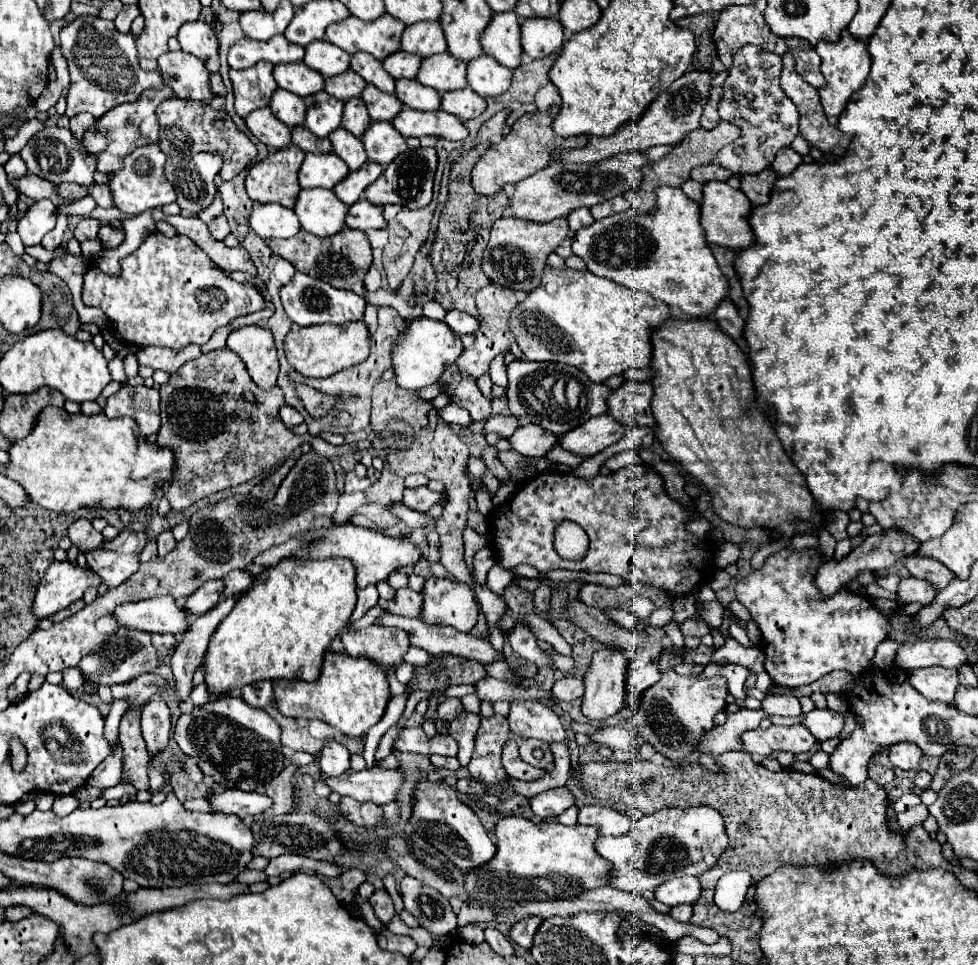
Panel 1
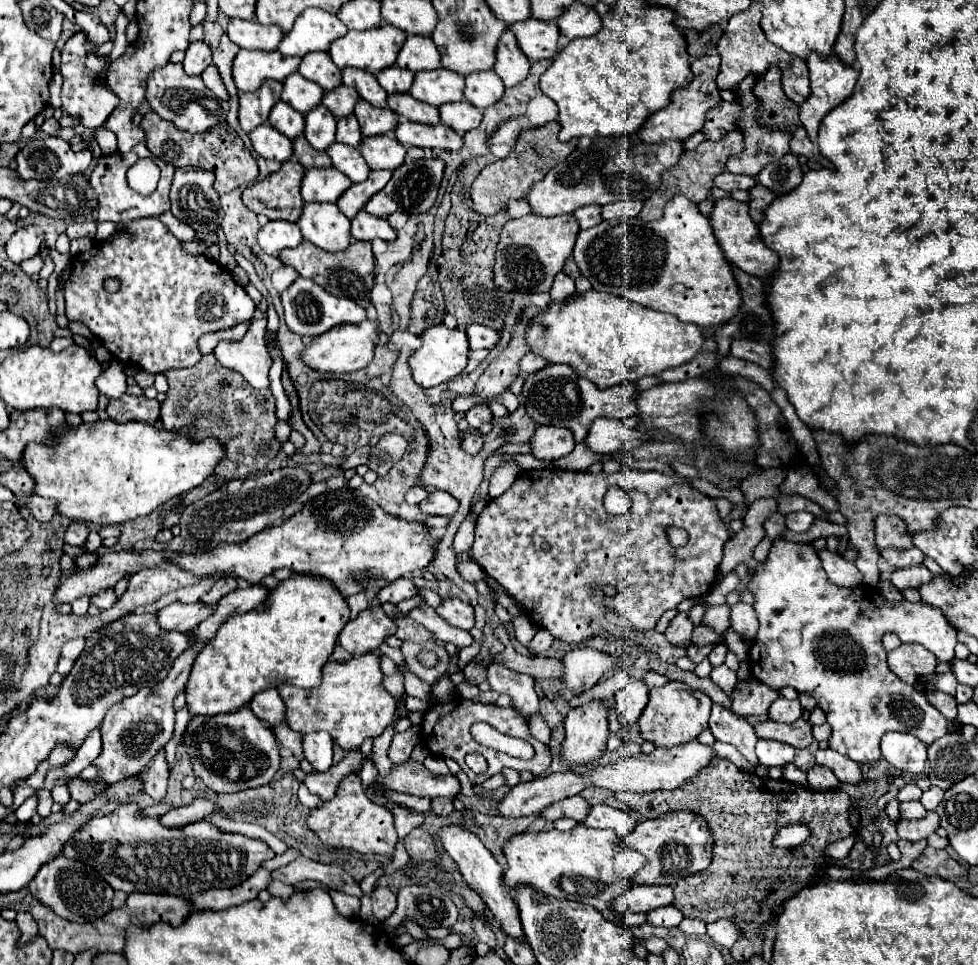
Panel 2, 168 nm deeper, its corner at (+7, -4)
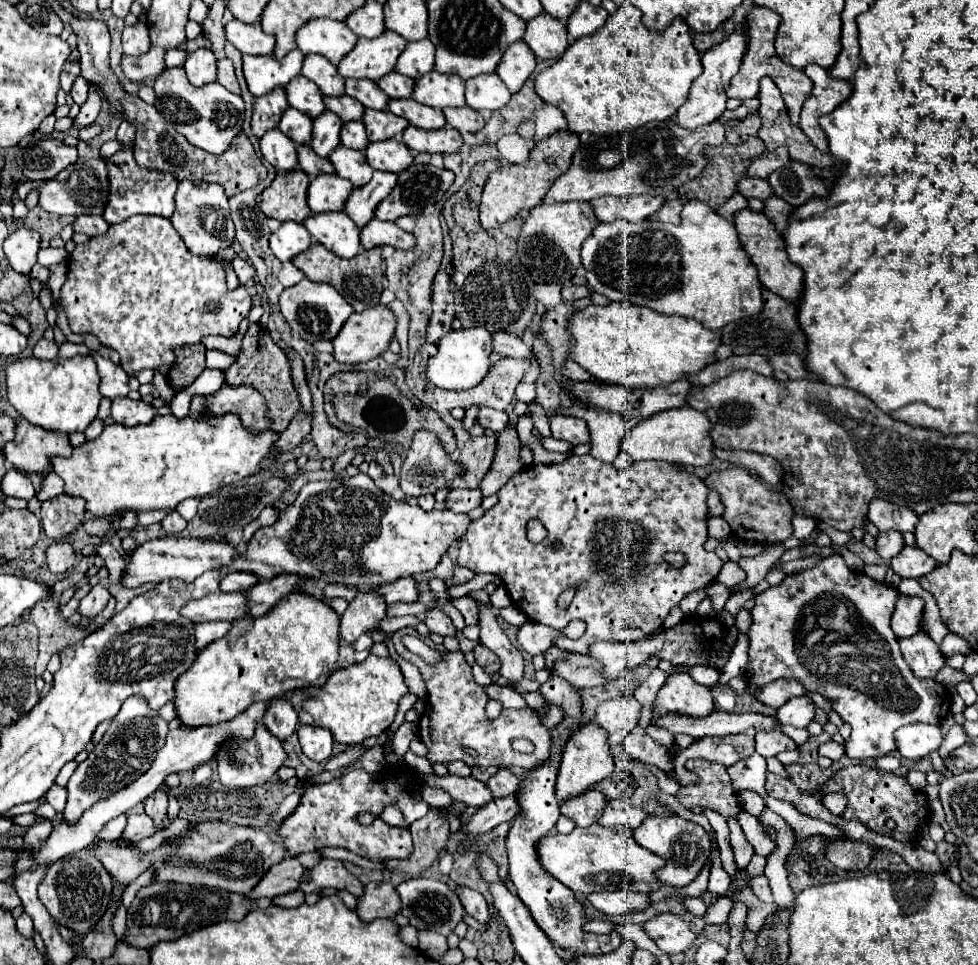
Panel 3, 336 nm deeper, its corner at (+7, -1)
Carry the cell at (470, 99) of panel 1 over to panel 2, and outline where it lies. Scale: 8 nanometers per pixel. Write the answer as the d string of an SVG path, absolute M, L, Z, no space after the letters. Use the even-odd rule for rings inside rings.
M467 101L441 105L439 113L441 113L441 123L445 123L447 127L451 127L457 133L467 133L467 131L475 129L481 123L481 117L483 117L481 111L475 109Z

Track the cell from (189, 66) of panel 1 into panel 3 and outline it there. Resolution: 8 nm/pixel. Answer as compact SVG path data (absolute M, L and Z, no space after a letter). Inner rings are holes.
M167 68L163 74L157 76L155 84L157 102L155 108L165 116L167 122L175 126L179 134L183 134L193 146L207 150L211 154L221 154L229 146L229 140L241 130L245 108L241 96L231 94L225 90L219 82L205 84L205 86L193 86L183 68Z

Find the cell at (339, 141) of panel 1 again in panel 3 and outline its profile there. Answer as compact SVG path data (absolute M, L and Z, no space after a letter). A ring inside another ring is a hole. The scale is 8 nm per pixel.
M339 144L331 152L329 160L335 166L335 172L341 178L347 178L353 186L363 186L371 180L373 168L369 168L369 164L365 160L365 154L361 150L353 150L353 148L347 148L347 146Z

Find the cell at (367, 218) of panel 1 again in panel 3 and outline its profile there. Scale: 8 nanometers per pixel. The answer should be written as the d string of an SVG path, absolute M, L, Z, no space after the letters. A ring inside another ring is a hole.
M371 218L369 224L361 228L361 246L367 250L385 244L391 244L393 248L409 250L415 246L415 240L413 234L401 230L395 222L381 222L377 218Z

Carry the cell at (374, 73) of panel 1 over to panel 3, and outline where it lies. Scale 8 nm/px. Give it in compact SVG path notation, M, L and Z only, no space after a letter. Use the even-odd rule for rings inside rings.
M347 78L345 80L345 94L359 100L365 108L373 108L373 110L385 110L387 102L389 102L389 98L377 86L377 82L365 80L365 78L359 78L359 80Z

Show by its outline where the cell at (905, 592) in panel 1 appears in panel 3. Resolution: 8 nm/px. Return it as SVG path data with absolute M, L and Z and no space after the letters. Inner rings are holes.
M907 546L905 552L901 552L901 556L891 560L893 572L899 574L901 578L921 578L921 576L927 576L935 566L937 566L937 562L931 556L927 556L919 548L911 548L911 546Z

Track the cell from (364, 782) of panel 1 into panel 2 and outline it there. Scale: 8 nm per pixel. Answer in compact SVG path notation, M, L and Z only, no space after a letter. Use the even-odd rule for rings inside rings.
M407 761L403 765L393 765L387 777L379 777L379 781L395 791L417 795L417 797L451 797L455 799L461 785L455 775L435 775L423 763Z

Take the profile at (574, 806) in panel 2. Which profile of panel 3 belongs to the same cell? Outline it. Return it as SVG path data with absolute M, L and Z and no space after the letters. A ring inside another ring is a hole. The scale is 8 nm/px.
M589 790L583 792L581 796L573 796L573 800L561 802L559 810L563 816L571 818L577 826L587 826L599 820L605 802L607 800L599 790Z

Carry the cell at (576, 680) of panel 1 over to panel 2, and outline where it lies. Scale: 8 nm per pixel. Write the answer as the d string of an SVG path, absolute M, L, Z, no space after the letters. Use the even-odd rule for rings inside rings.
M579 647L565 655L565 677L563 683L573 691L591 689L601 675L611 671L617 665L617 657L609 653L601 653L597 649Z

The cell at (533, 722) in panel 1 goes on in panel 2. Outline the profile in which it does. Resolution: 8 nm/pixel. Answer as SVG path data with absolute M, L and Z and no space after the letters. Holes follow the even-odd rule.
M493 663L487 667L487 681L493 691L511 695L511 707L517 709L525 719L529 719L531 713L539 711L539 699L533 687L533 677L517 673L501 663Z

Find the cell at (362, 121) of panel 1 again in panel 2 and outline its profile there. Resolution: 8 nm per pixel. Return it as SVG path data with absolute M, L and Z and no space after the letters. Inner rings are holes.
M347 115L345 119L337 121L337 141L351 147L359 147L359 143L363 141L363 135L355 115Z

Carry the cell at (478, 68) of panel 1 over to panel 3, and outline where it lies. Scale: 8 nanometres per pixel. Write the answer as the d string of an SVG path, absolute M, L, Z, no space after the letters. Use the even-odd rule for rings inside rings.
M495 72L493 74L481 74L477 78L469 78L465 82L465 86L467 86L467 90L465 90L467 106L475 108L477 112L499 110L511 98L511 92L507 90L503 80L499 80L499 76Z

